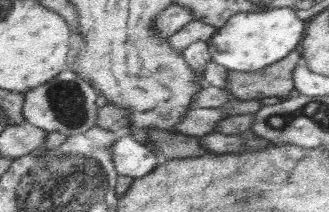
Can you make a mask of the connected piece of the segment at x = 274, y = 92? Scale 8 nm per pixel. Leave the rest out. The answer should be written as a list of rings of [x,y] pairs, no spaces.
[[[296,49],[279,62],[265,70],[239,72],[229,71],[228,85],[223,88],[235,99],[262,100],[271,97],[285,97],[295,90],[293,71],[303,63],[302,53]]]

